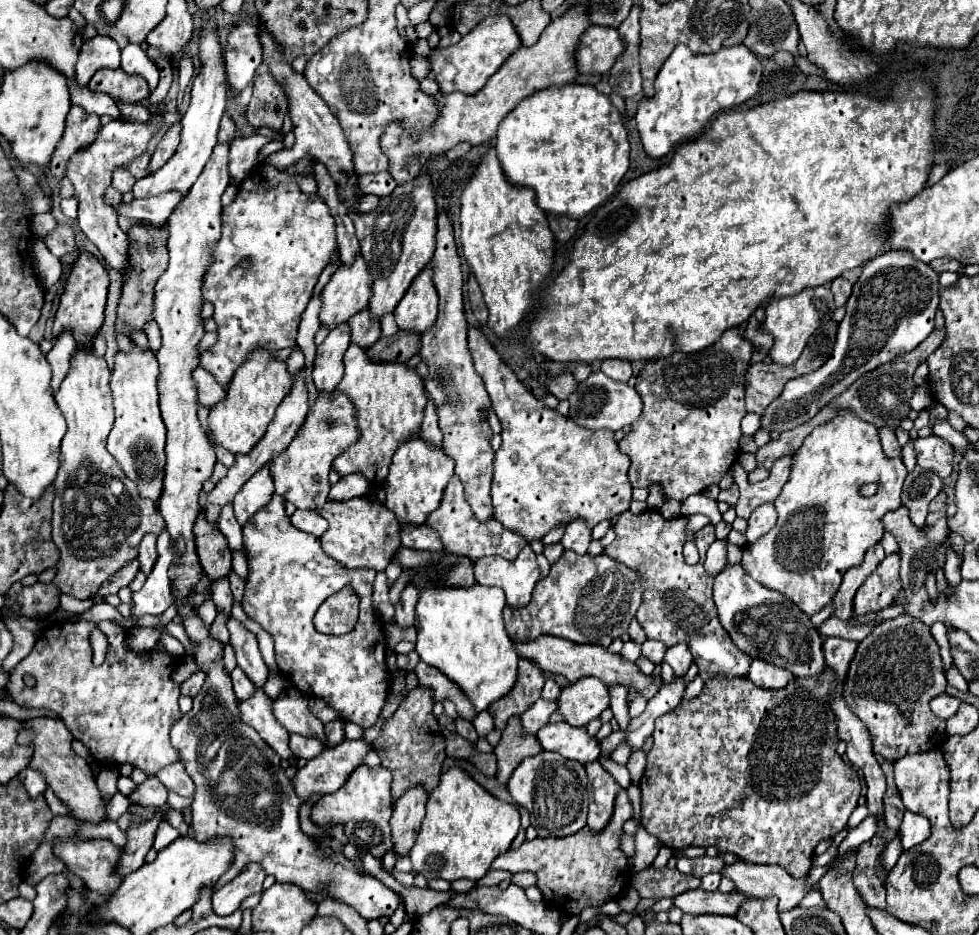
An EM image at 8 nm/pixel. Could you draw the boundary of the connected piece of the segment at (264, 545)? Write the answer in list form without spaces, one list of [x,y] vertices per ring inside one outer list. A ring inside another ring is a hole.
[[[273,495],[271,503],[257,511],[247,525],[243,525],[243,541],[247,549],[247,561],[249,561],[249,579],[245,583],[245,597],[243,597],[243,609],[245,613],[261,623],[261,627],[271,633],[275,641],[275,659],[285,679],[289,679],[299,691],[325,699],[327,705],[331,705],[335,711],[343,715],[345,721],[353,721],[361,725],[363,729],[369,729],[379,721],[379,715],[383,711],[383,705],[387,701],[387,689],[391,683],[391,675],[385,665],[385,633],[383,623],[375,615],[371,607],[371,583],[377,575],[377,571],[371,569],[351,569],[347,571],[343,565],[333,561],[329,555],[323,553],[319,539],[313,535],[307,535],[305,531],[299,531],[291,525],[287,513],[285,513],[285,501],[279,499],[279,495]],[[345,585],[351,585],[355,593],[361,597],[361,615],[357,621],[355,631],[347,635],[323,635],[315,631],[313,627],[313,615],[327,599],[329,595],[337,593]]]

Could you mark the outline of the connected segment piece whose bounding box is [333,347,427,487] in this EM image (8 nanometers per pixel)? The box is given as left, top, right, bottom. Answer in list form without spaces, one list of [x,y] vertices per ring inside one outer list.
[[[349,347],[345,353],[345,375],[335,391],[351,399],[361,435],[351,447],[335,457],[333,469],[341,477],[361,473],[373,487],[379,487],[389,473],[395,449],[421,433],[427,403],[423,379],[415,369],[409,369],[403,363],[367,363],[359,347]]]

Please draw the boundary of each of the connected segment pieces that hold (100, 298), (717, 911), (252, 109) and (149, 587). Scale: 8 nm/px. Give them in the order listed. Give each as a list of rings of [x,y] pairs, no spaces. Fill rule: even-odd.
[[[87,249],[79,251],[79,257],[75,259],[69,279],[65,283],[65,291],[61,295],[61,303],[55,315],[55,323],[53,323],[53,335],[59,335],[61,329],[69,327],[75,335],[77,345],[91,345],[91,339],[95,337],[95,333],[99,331],[101,323],[103,323],[103,311],[105,311],[105,301],[107,301],[107,287],[109,287],[109,275],[105,271],[105,267],[101,265],[101,261],[89,253]]]
[[[693,889],[677,895],[673,899],[673,905],[687,915],[735,915],[743,899],[745,895],[739,895],[739,891],[707,893],[703,889]]]
[[[261,75],[255,81],[253,97],[247,107],[247,121],[251,127],[269,127],[269,129],[281,129],[283,117],[287,113],[287,95],[281,85],[271,75]]]
[[[163,531],[157,537],[157,553],[159,559],[151,571],[151,575],[147,577],[145,585],[141,587],[141,591],[133,593],[133,615],[141,617],[141,615],[161,615],[167,607],[173,605],[171,599],[171,581],[169,581],[169,565],[175,563],[175,559],[179,557],[179,551],[183,549],[183,541],[179,539],[177,547],[171,549],[171,539],[169,535]]]

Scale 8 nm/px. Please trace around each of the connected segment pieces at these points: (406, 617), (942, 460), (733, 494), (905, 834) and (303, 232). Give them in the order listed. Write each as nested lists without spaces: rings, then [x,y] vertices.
[[[405,587],[401,593],[401,601],[395,605],[395,623],[403,629],[415,625],[415,603],[419,599],[419,591],[415,587]]]
[[[931,435],[927,439],[915,439],[913,445],[915,445],[919,467],[933,471],[941,479],[947,479],[951,475],[951,471],[953,471],[953,465],[951,465],[953,447],[947,441]]]
[[[733,483],[727,491],[720,491],[717,501],[725,501],[725,503],[729,503],[731,507],[737,503],[737,499],[739,499],[739,489],[737,489],[737,485]]]
[[[907,811],[903,817],[903,823],[899,827],[899,835],[901,835],[903,851],[909,851],[911,847],[915,847],[923,839],[927,839],[927,835],[931,835],[931,825],[927,823],[927,819],[923,815],[915,815],[915,813]]]
[[[303,157],[303,159],[299,159],[297,163],[293,163],[293,165],[285,167],[285,169],[277,169],[275,165],[257,165],[251,171],[251,175],[239,185],[239,193],[233,199],[233,203],[227,205],[227,207],[223,207],[223,213],[221,213],[221,237],[219,237],[215,249],[213,249],[213,261],[211,261],[211,265],[207,267],[207,271],[203,275],[203,287],[201,287],[203,301],[213,303],[213,307],[215,307],[213,319],[217,323],[217,343],[211,349],[207,349],[207,351],[201,353],[201,367],[207,369],[223,387],[229,385],[231,377],[247,361],[247,355],[251,351],[255,351],[259,347],[261,349],[267,349],[267,351],[279,351],[283,347],[293,347],[295,345],[295,337],[297,337],[297,327],[299,327],[301,315],[303,315],[303,311],[305,311],[305,307],[307,307],[307,303],[309,303],[309,299],[313,295],[313,287],[315,287],[321,271],[329,263],[331,251],[337,247],[337,241],[335,241],[335,219],[331,217],[329,207],[325,205],[325,201],[319,195],[305,195],[301,191],[299,183],[295,181],[295,175],[311,175],[313,173],[313,163],[315,163],[313,157]]]

